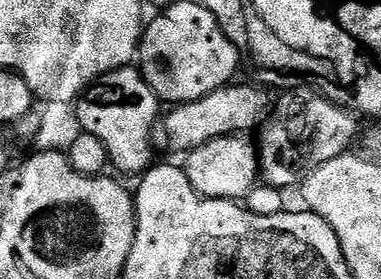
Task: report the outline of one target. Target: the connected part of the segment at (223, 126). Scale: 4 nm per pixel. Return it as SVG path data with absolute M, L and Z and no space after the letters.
M222 86L216 92L195 102L184 102L173 107L170 115L163 117L160 130L166 133L166 142L174 150L194 152L217 138L242 136L245 130L257 131L272 113L272 98L262 86Z

